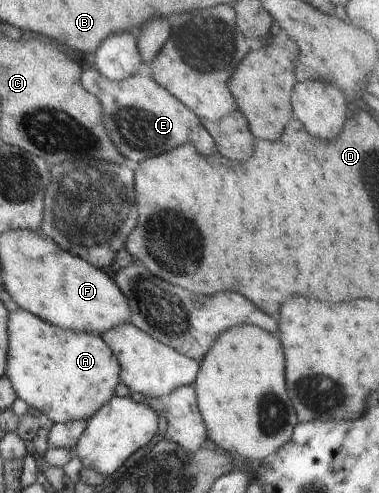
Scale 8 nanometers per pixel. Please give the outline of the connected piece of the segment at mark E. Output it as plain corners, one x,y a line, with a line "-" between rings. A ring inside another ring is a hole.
95,68
84,69
82,85
100,99
102,125
106,127
110,141
126,159
138,163
146,157
156,157
185,144
194,145
197,153
202,155
214,153
214,139
202,126
202,119
158,85
147,71
126,80
109,81

